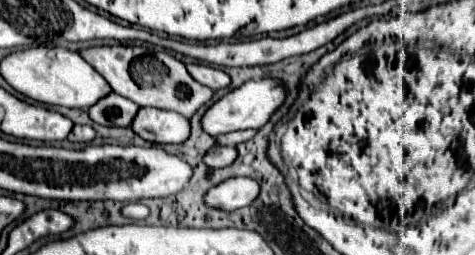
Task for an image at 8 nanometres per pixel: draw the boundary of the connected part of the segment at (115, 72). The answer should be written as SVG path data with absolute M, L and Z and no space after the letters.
M98 46L80 50L80 54L96 72L106 78L116 94L136 102L138 106L154 106L192 118L194 112L198 112L198 108L214 96L210 88L196 82L188 74L186 66L168 52L158 52L146 46Z

